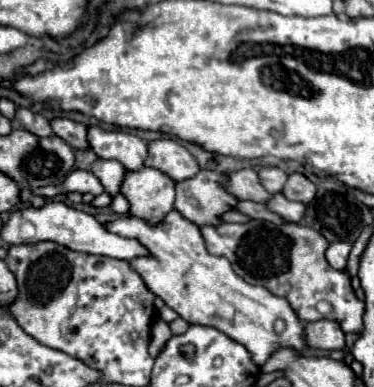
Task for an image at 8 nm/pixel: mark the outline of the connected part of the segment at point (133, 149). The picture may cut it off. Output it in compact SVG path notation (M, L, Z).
M99 126L87 128L89 148L99 158L115 158L127 170L143 168L143 160L147 156L147 142L139 136L123 132L123 130L103 130Z

